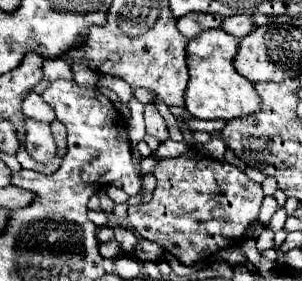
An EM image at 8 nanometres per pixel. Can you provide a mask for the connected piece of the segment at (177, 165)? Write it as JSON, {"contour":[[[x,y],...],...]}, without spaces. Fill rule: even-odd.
{"contour":[[[195,151],[175,159],[161,159],[153,175],[157,177],[153,199],[145,205],[129,207],[127,219],[137,235],[159,243],[183,265],[195,265],[241,241],[249,225],[257,221],[265,197],[261,185],[251,181],[235,165],[215,161]],[[215,205],[221,205],[221,209]]]}

